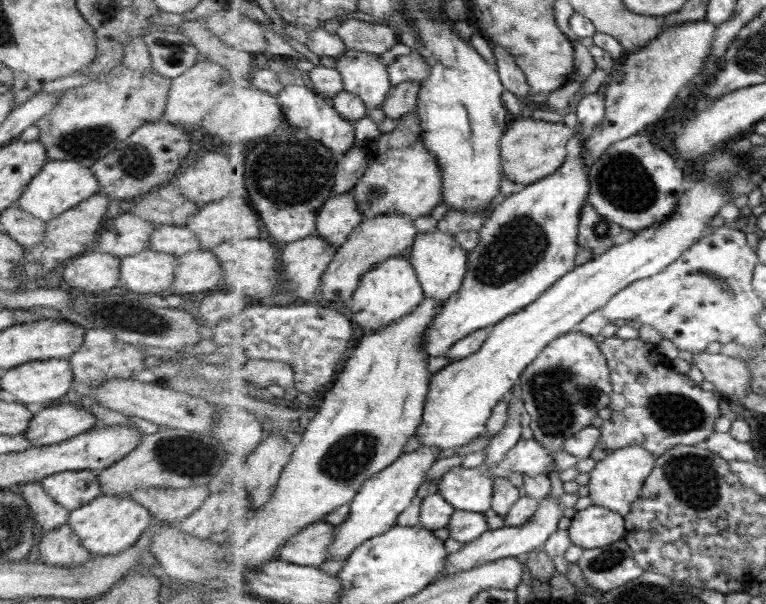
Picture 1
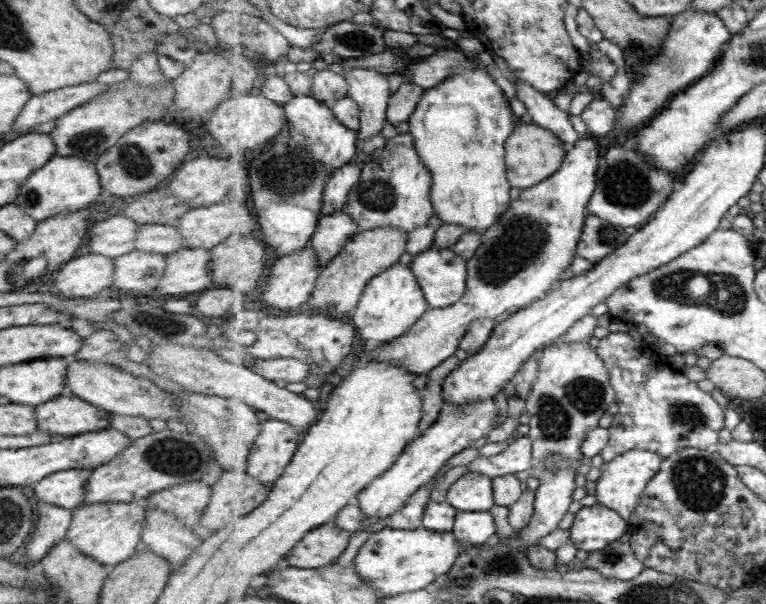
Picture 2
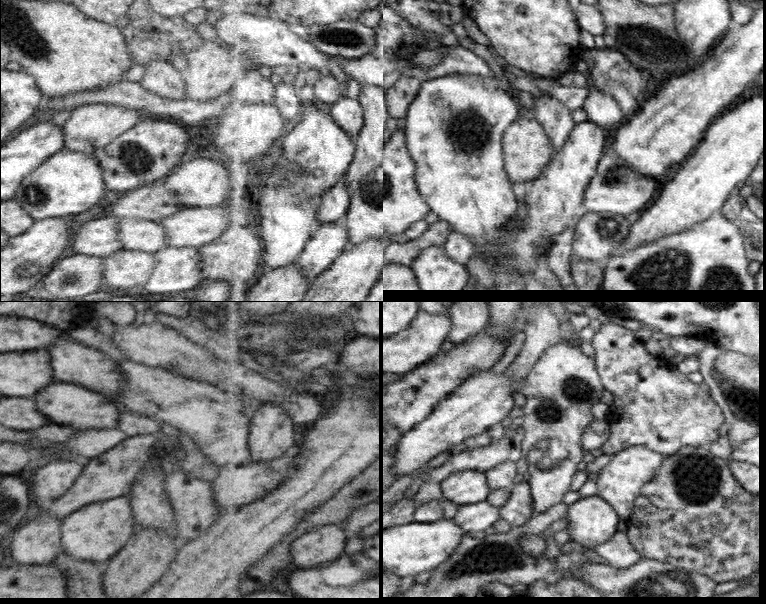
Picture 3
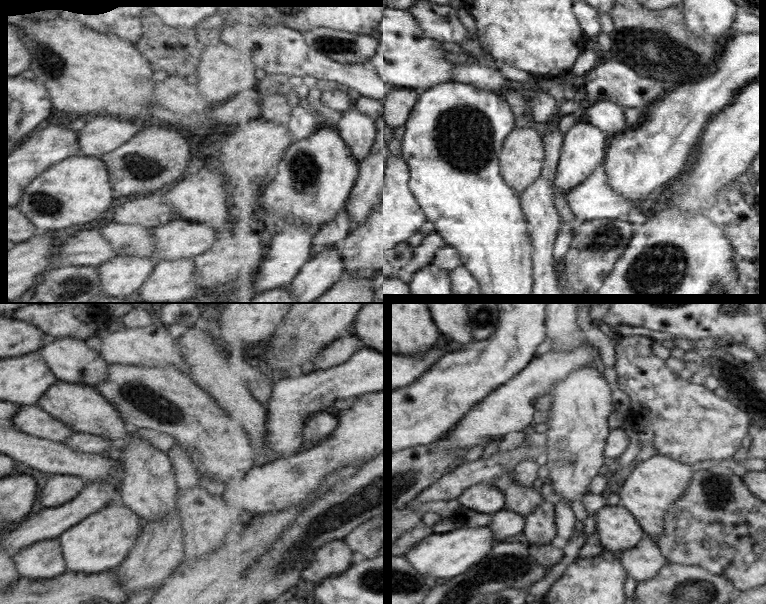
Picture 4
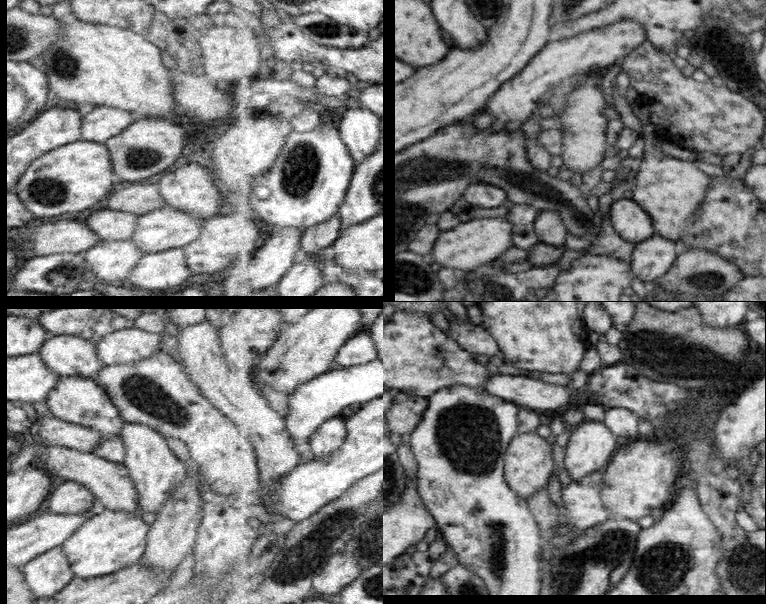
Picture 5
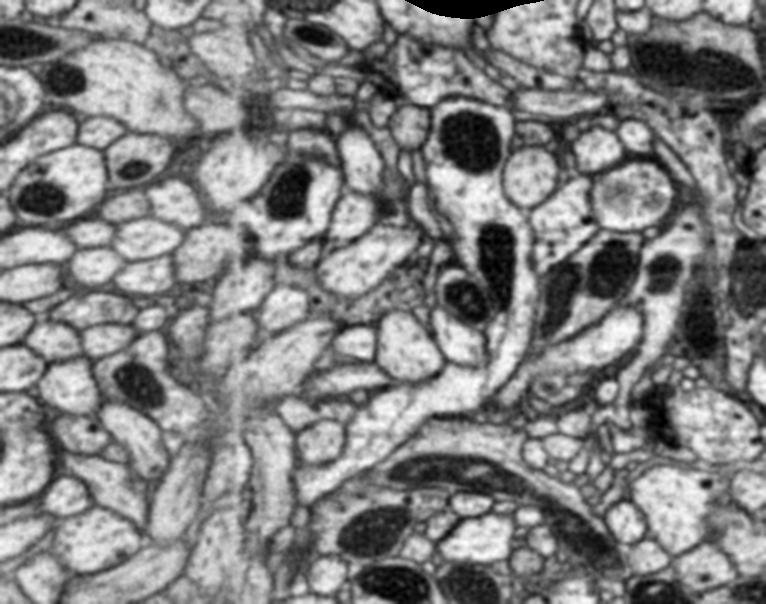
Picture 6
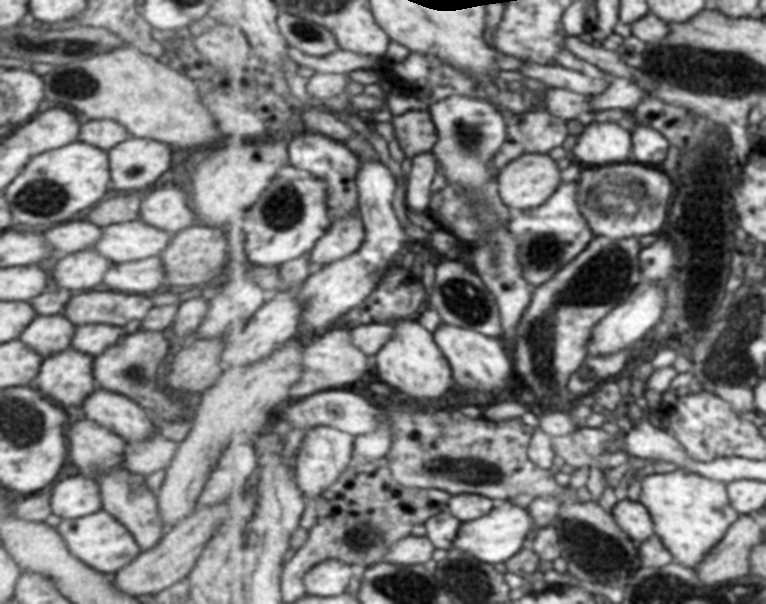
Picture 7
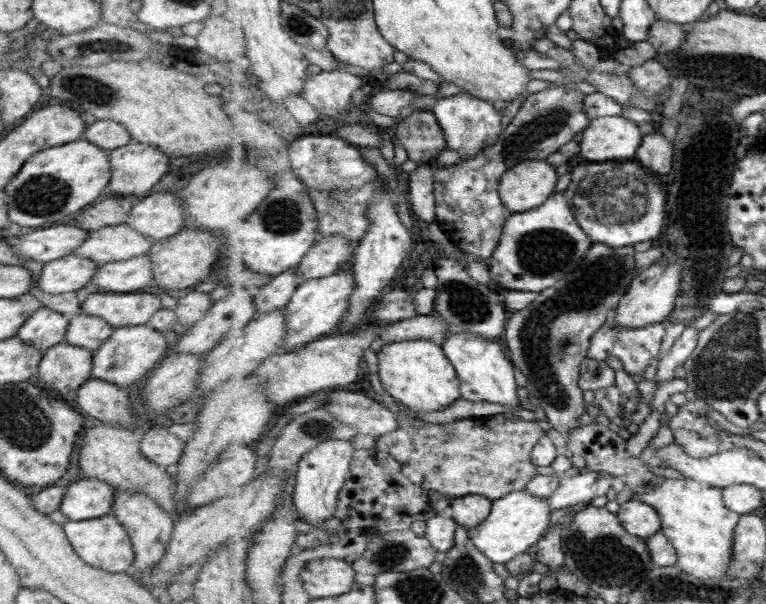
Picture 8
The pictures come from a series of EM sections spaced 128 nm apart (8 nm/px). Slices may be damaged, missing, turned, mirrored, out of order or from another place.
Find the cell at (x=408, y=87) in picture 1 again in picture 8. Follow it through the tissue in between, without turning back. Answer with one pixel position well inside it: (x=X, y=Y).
(x=421, y=134)

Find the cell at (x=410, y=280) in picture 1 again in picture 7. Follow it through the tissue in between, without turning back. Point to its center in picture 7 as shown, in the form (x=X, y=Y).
(x=414, y=363)

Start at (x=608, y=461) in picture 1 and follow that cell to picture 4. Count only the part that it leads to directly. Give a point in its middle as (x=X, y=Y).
(x=649, y=492)

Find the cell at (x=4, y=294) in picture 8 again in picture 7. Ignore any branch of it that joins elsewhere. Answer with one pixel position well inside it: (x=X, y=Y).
(x=18, y=283)

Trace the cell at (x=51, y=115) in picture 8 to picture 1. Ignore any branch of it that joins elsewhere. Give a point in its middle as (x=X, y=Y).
(x=2, y=177)

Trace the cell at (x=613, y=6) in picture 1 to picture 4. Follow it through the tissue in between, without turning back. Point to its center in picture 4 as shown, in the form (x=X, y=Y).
(x=659, y=44)

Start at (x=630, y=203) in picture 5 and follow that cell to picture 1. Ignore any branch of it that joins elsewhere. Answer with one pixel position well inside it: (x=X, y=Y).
(x=596, y=527)

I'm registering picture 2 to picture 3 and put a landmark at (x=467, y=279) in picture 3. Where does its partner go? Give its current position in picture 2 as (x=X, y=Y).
(x=470, y=291)

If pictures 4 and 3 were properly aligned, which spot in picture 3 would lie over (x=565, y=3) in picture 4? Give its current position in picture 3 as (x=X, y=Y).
(x=569, y=0)

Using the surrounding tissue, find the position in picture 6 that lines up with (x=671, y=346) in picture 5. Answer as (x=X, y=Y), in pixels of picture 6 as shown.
(x=673, y=54)

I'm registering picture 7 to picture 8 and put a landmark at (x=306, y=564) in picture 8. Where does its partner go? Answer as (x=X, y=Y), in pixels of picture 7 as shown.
(x=306, y=564)

